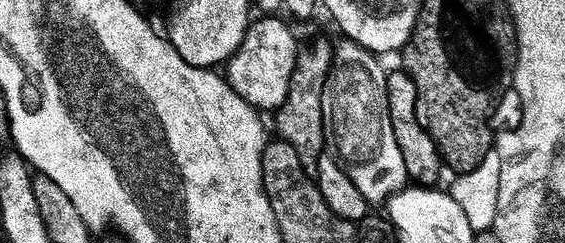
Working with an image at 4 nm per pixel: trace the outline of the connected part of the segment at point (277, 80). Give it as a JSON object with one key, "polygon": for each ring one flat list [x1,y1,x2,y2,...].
{"polygon":[[262,18,261,33,256,29,246,32,240,49,229,60,225,69,225,80,229,87,254,107,254,110,263,113,276,112,286,103,290,81,300,55,300,42,297,43,294,33,279,19,281,18]]}

